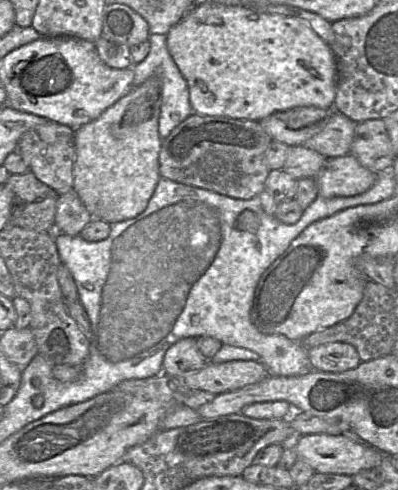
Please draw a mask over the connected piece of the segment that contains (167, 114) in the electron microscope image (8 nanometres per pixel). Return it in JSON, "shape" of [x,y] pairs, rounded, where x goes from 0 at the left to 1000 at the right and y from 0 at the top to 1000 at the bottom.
{"shape":[[[379,69],[372,84],[379,94],[372,114],[349,131],[337,133],[334,176],[344,178],[354,173],[382,155],[397,155],[405,163],[407,202],[397,269],[407,288],[420,282],[455,249],[485,231],[485,222],[477,214],[470,167],[420,100],[417,69]]]}

